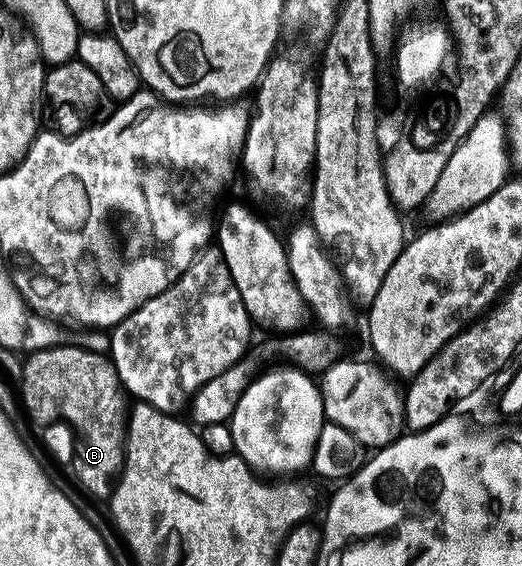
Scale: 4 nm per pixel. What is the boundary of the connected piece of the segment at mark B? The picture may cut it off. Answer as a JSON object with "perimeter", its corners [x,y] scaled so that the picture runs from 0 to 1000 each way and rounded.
{"perimeter":[[[117,606],[100,610],[94,617],[77,617],[71,624],[56,624],[44,633],[42,657],[34,668],[34,694],[42,703],[42,723],[50,731],[52,742],[61,744],[61,751],[69,756],[75,784],[82,786],[86,795],[123,827],[123,836],[130,843],[140,843],[148,850],[151,869],[167,875],[170,880],[186,882],[184,878],[213,880],[215,866],[222,853],[222,845],[228,843],[232,829],[238,825],[238,774],[241,770],[239,753],[234,749],[234,730],[230,737],[230,707],[241,701],[241,689],[230,677],[230,664],[222,661],[222,652],[215,645],[213,636],[197,624],[182,624],[170,617],[155,613],[151,608],[130,610],[132,606]]]}

